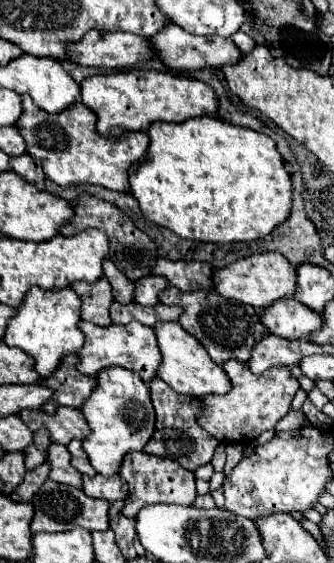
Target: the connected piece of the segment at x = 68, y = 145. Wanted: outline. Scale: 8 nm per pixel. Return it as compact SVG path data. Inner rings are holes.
M21 95L21 99L23 115L17 127L25 139L27 153L41 163L47 179L61 187L91 183L111 191L129 191L129 171L141 163L149 149L147 133L127 133L121 139L105 139L97 131L97 117L83 103L75 103L61 113L47 113L41 111L29 95Z

